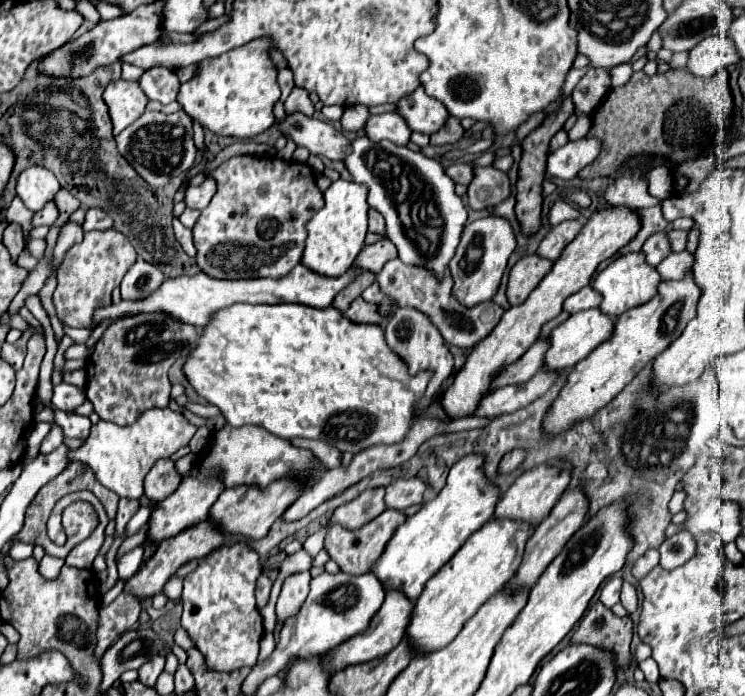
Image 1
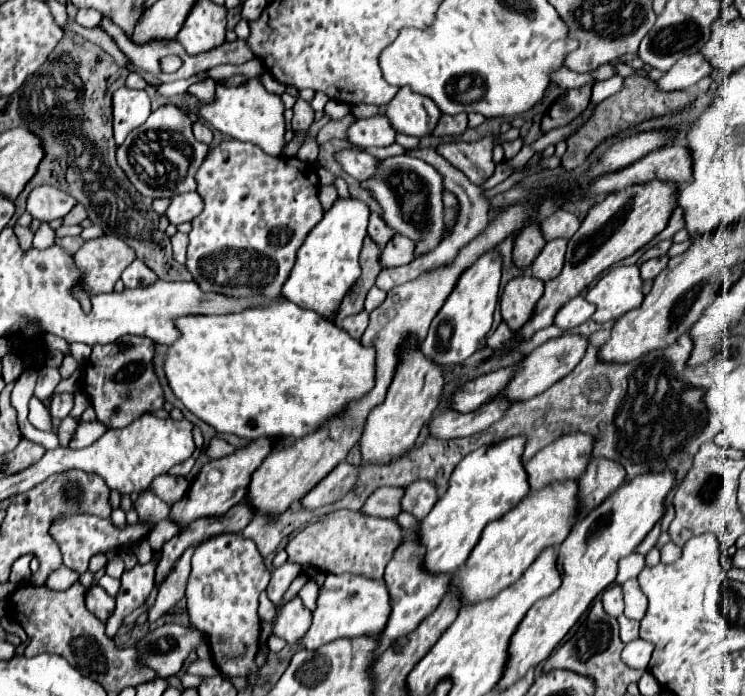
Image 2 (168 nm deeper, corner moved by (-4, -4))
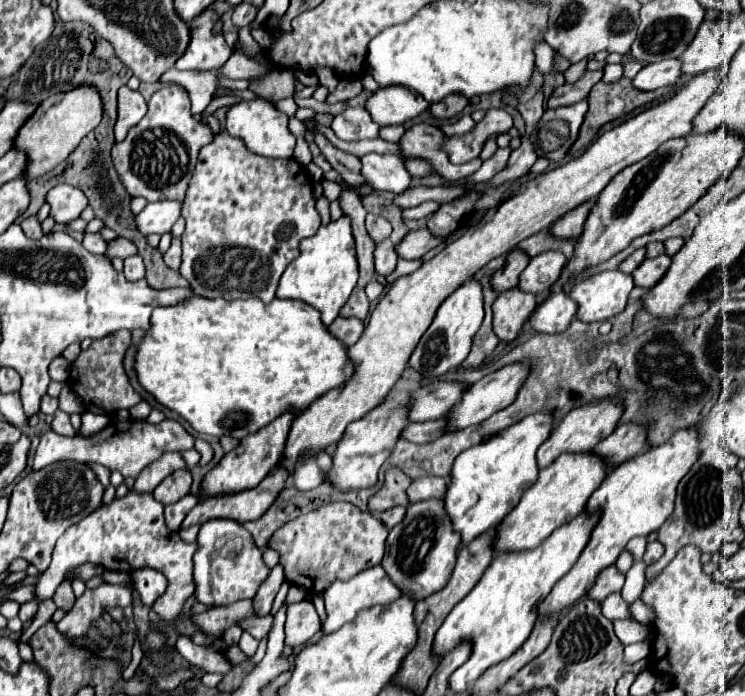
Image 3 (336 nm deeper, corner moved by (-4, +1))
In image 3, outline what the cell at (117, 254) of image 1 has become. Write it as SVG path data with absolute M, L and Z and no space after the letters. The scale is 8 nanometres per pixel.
M122 236L110 240L108 246L106 246L106 258L108 260L114 260L114 258L126 260L128 256L134 256L134 254L136 254L136 246L130 240L122 238Z

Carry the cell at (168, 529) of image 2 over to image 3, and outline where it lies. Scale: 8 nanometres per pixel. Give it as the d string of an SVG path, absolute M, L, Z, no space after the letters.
M186 494L186 498L182 498L182 500L174 502L174 504L168 504L166 510L164 510L166 526L176 532L176 530L180 528L182 520L186 518L186 514L188 514L196 504L198 504L198 498L196 498L194 494Z

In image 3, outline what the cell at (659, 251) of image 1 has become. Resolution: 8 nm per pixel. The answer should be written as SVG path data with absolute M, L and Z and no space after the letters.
M666 254L644 260L644 262L632 272L636 286L652 288L652 286L664 276L664 272L668 270L668 266L670 266L670 258L668 258Z

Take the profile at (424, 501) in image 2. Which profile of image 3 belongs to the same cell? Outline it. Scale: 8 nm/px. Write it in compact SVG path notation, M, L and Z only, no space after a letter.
M424 476L412 482L408 488L408 500L410 504L430 500L430 498L444 498L446 494L446 480L438 476Z

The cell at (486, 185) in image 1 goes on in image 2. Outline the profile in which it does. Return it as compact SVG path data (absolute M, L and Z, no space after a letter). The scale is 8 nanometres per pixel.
M478 139L472 143L466 141L454 141L454 143L440 143L436 147L436 153L440 153L450 165L460 169L472 183L480 185L494 173L494 161L492 161L492 139Z

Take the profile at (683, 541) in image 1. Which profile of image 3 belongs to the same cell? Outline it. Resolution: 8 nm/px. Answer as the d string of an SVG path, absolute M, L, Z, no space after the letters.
M650 542L644 554L644 562L646 564L654 564L656 560L660 560L660 556L664 554L664 546L660 542Z

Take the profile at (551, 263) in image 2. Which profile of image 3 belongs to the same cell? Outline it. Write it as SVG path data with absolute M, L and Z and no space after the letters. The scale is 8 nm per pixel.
M548 250L544 254L538 254L530 260L526 270L520 274L518 286L526 292L542 296L558 280L564 264L566 264L566 256L556 250Z

